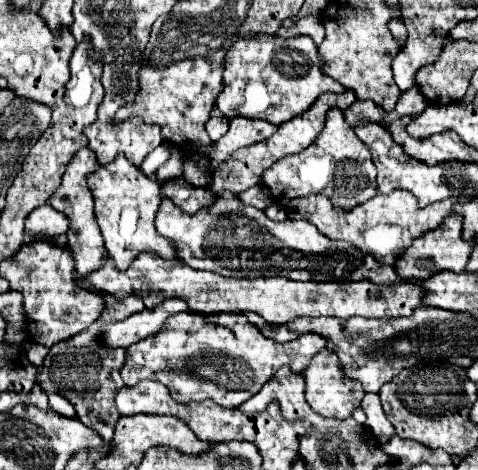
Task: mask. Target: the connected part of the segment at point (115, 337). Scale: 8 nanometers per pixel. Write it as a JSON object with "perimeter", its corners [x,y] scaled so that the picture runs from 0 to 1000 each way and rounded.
{"perimeter":[[[379,634],[341,638],[337,647],[328,647],[316,660],[299,660],[291,668],[270,672],[266,681],[232,689],[215,706],[215,723],[220,723],[220,732],[228,732],[236,740],[245,740],[245,736],[270,740],[287,723],[299,723],[308,715],[320,715],[320,711],[337,706],[349,677],[366,672],[374,664],[404,664],[404,660],[395,660],[391,643],[379,638]]]}

